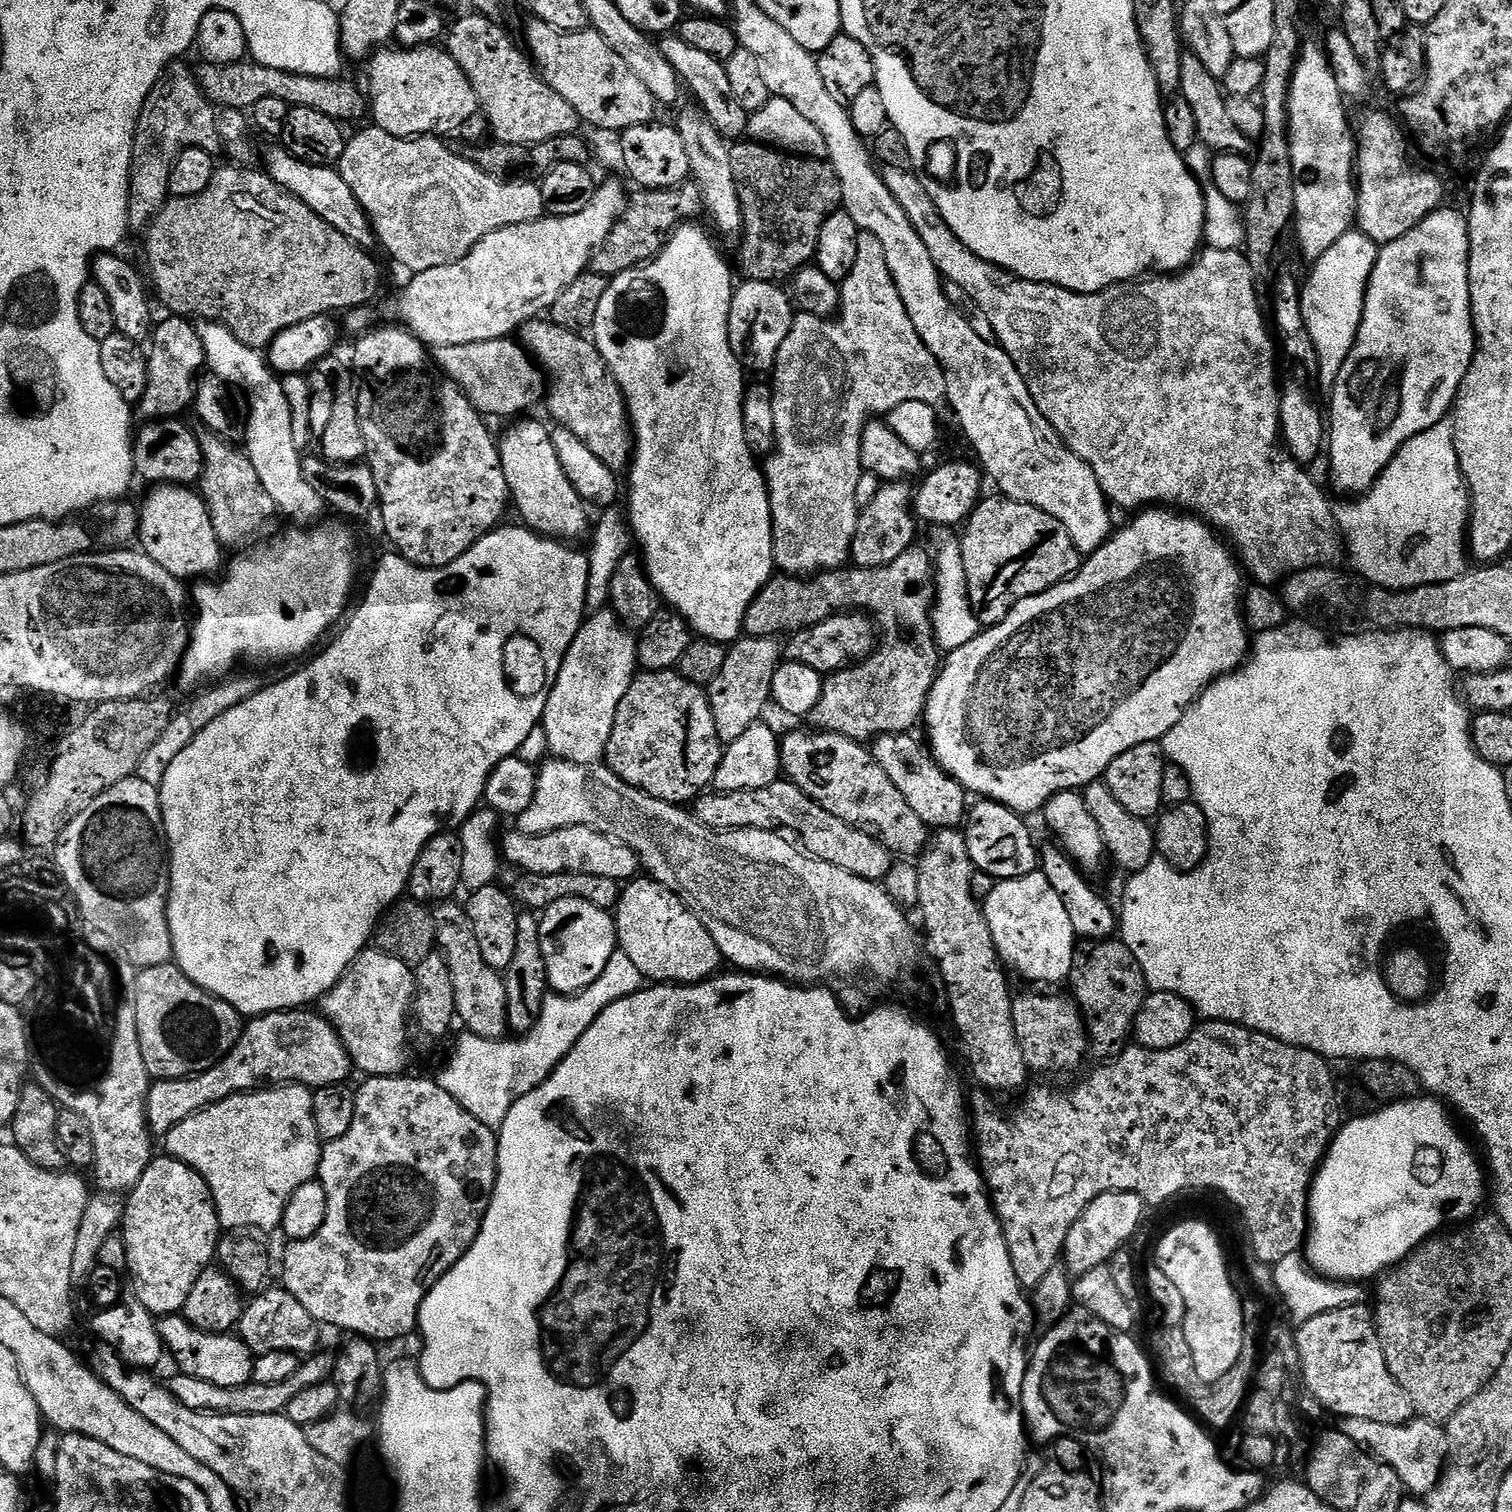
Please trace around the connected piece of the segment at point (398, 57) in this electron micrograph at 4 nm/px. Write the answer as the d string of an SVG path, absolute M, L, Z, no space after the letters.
M385 46L371 57L368 66L366 100L370 105L370 120L372 116L371 123L377 128L386 130L386 134L397 136L400 140L411 140L421 136L448 138L451 132L458 131L472 115L477 115L476 95L470 82L443 47L429 46L401 50L396 46Z

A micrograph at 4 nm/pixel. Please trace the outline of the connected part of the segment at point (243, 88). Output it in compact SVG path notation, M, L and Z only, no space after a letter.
M255 62L238 64L201 63L201 68L195 69L196 84L200 93L216 108L238 109L249 111L255 102L263 98L279 98L289 107L308 108L326 114L334 121L360 120L366 116L366 100L360 92L345 78L314 78L313 76L298 76L293 72L282 72L267 68Z

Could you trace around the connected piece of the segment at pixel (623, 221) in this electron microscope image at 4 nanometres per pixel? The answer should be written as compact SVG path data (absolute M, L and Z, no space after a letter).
M685 182L678 188L653 188L651 190L636 190L636 193L627 197L624 212L616 225L610 230L610 234L604 239L596 253L592 255L591 271L605 278L611 278L622 274L631 268L639 268L641 264L647 264L662 251L666 243L666 237L677 226L685 222L695 221L696 215L701 215L702 201L700 193L695 184Z

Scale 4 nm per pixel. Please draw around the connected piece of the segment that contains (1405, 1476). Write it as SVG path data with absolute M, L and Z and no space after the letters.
M1345 1416L1339 1421L1338 1428L1368 1455L1375 1456L1385 1468L1389 1468L1393 1477L1412 1491L1409 1493L1427 1494L1440 1480L1446 1459L1446 1432L1437 1421L1413 1418L1407 1424L1387 1424L1370 1422L1370 1418Z

